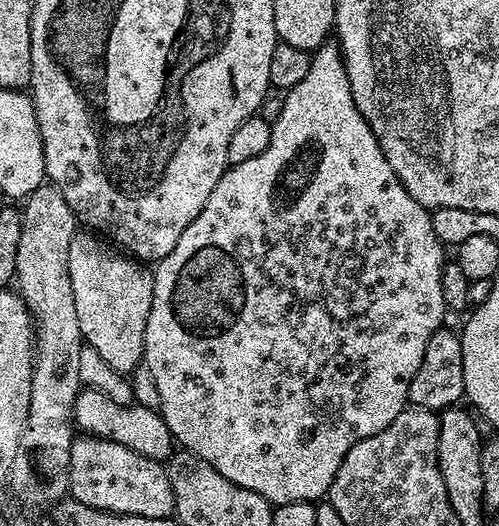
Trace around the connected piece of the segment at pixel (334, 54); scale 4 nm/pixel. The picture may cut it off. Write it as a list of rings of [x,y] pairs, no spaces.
[[[332,40],[325,42],[319,50],[312,54],[310,72],[306,72],[306,76],[298,84],[294,84],[292,90],[285,93],[282,116],[278,116],[278,120],[272,123],[270,144],[266,148],[266,152],[258,152],[258,156],[254,156],[254,160],[246,160],[237,166],[229,166],[218,180],[218,184],[214,184],[214,192],[210,192],[210,200],[206,200],[206,208],[202,208],[202,212],[198,212],[198,216],[192,221],[190,228],[186,228],[186,232],[182,232],[182,236],[178,236],[178,244],[174,244],[172,251],[155,263],[152,276],[154,296],[150,304],[150,316],[146,320],[142,366],[143,369],[150,372],[150,376],[154,376],[154,384],[158,387],[158,400],[160,401],[159,414],[166,420],[166,428],[170,428],[173,439],[183,449],[190,451],[191,454],[197,454],[202,460],[210,463],[215,470],[222,472],[222,476],[226,476],[226,480],[230,480],[242,488],[250,488],[250,492],[258,492],[258,496],[262,496],[266,501],[272,503],[273,507],[285,506],[288,502],[315,503],[317,500],[323,499],[327,495],[328,489],[334,484],[334,476],[338,476],[338,468],[342,468],[342,460],[346,460],[346,452],[350,452],[350,448],[354,448],[354,444],[358,444],[362,440],[382,432],[382,428],[394,424],[396,417],[409,405],[410,380],[414,380],[414,372],[418,372],[418,364],[422,364],[422,356],[426,356],[426,343],[430,340],[430,336],[434,336],[436,330],[445,325],[446,307],[442,300],[442,272],[446,261],[444,253],[446,253],[446,247],[434,234],[434,224],[428,207],[418,204],[418,200],[414,200],[414,196],[410,196],[410,192],[406,192],[402,180],[398,180],[394,168],[390,168],[390,160],[386,160],[370,124],[364,119],[362,112],[358,112],[358,108],[354,104],[354,96],[350,92],[350,80],[346,76],[344,56],[340,53],[339,45]]]

